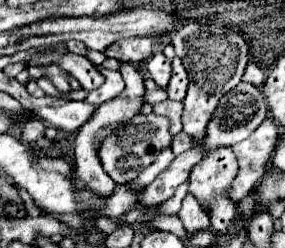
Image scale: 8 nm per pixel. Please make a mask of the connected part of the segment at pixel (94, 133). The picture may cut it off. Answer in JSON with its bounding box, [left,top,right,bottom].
[74,64,146,194]

